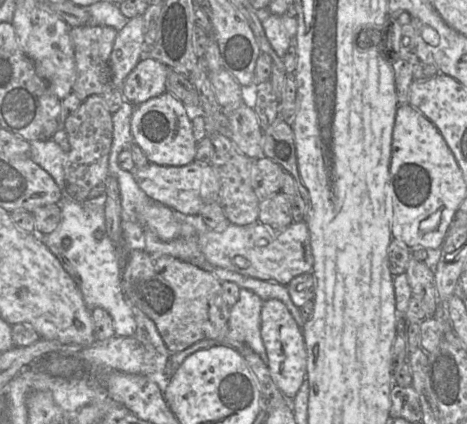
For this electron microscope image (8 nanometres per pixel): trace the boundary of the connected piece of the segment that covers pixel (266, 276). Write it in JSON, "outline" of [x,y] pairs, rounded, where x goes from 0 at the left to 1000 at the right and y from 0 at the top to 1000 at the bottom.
{"outline":[[[555,521],[522,533],[493,526],[475,547],[426,542],[422,568],[445,620],[525,651],[615,675],[634,651],[668,642],[664,552],[653,521],[625,524],[606,542],[587,542]]]}

